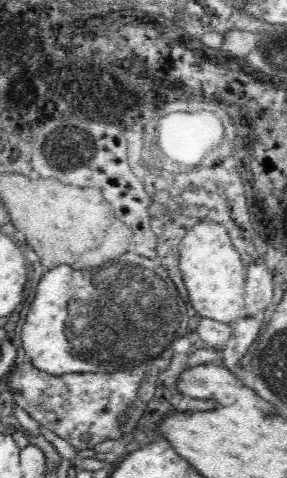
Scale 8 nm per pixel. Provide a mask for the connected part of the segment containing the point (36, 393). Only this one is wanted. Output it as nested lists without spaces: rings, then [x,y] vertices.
[[[30,361],[18,366],[14,374],[11,373],[11,377],[8,378],[8,386],[15,402],[34,420],[55,432],[57,436],[66,440],[77,451],[80,451],[94,449],[102,442],[119,440],[123,436],[120,430],[121,418],[126,412],[126,408],[138,398],[138,390],[140,390],[140,384],[142,384],[144,376],[146,376],[146,366],[144,366],[144,370],[135,368],[128,370],[128,372],[114,372],[114,374],[88,372],[54,376],[38,370]]]

